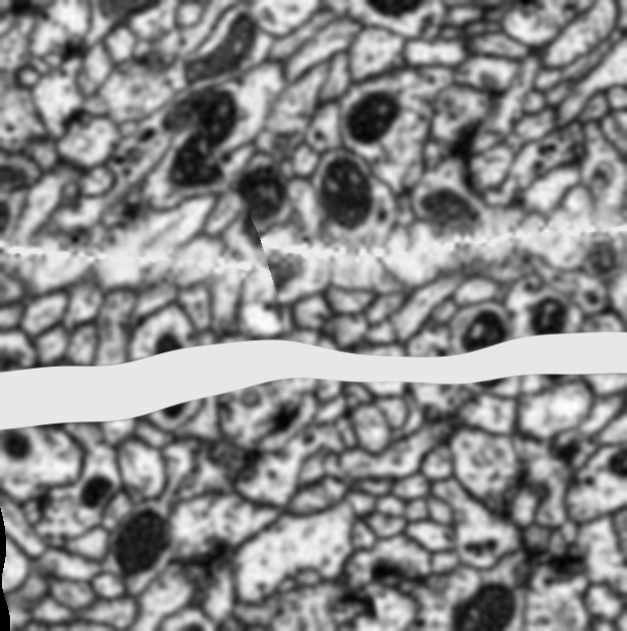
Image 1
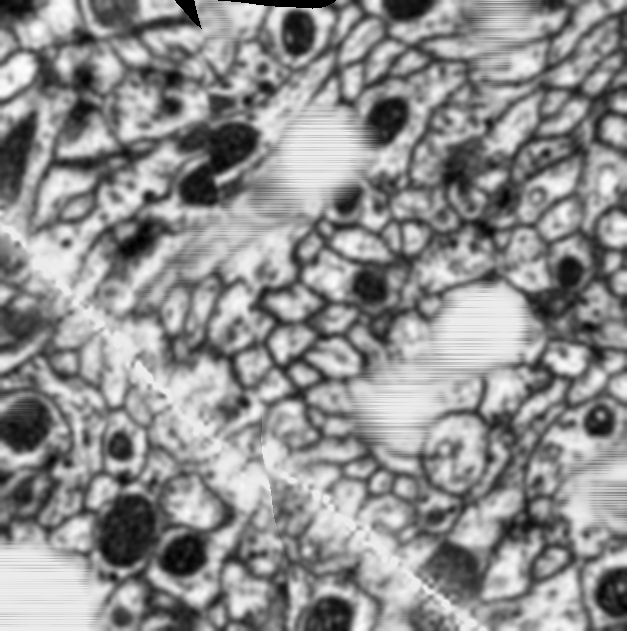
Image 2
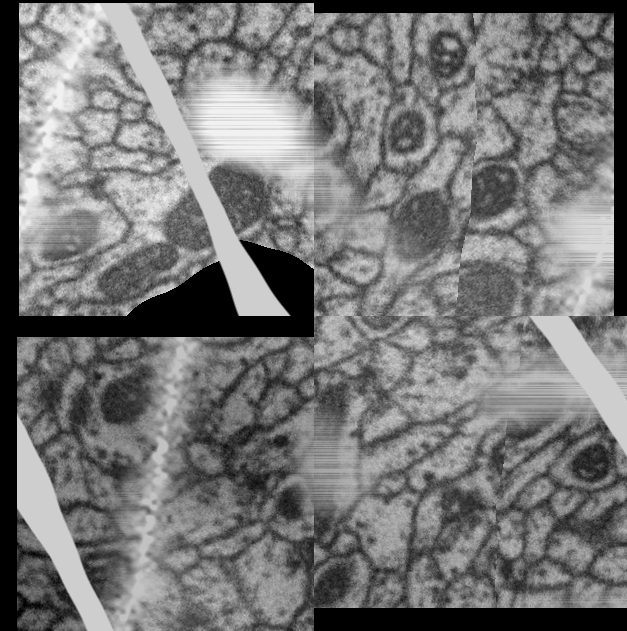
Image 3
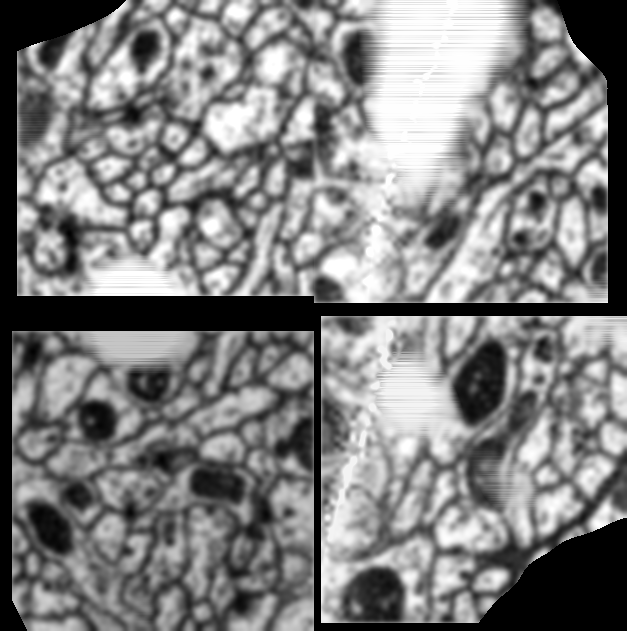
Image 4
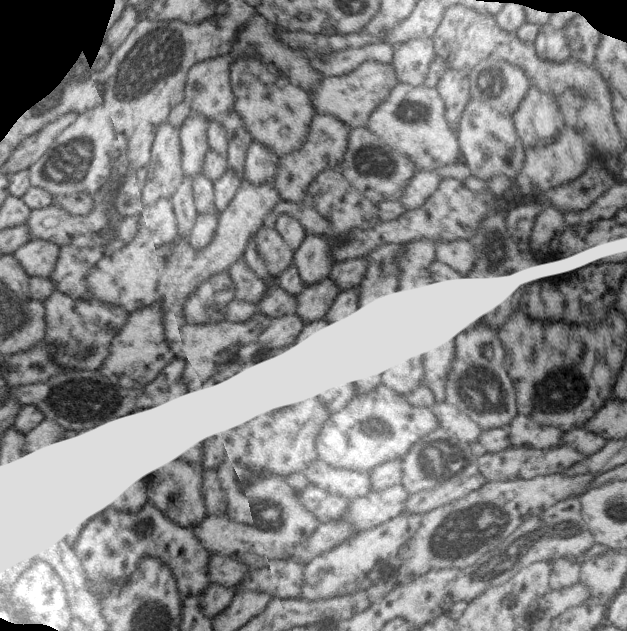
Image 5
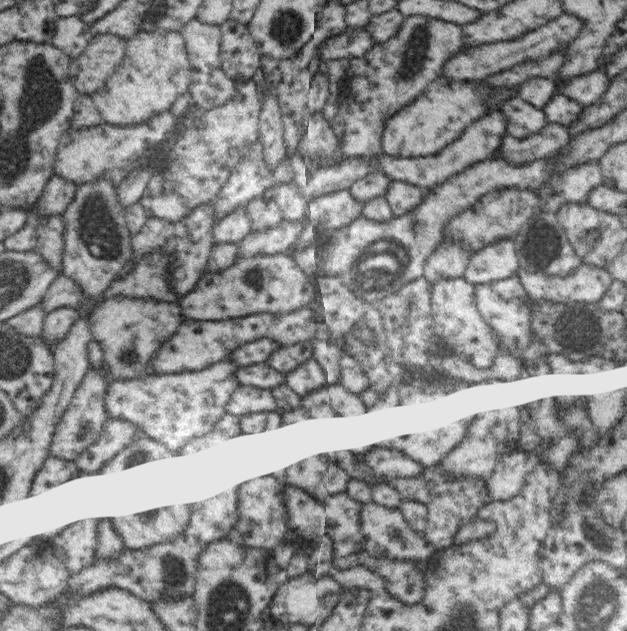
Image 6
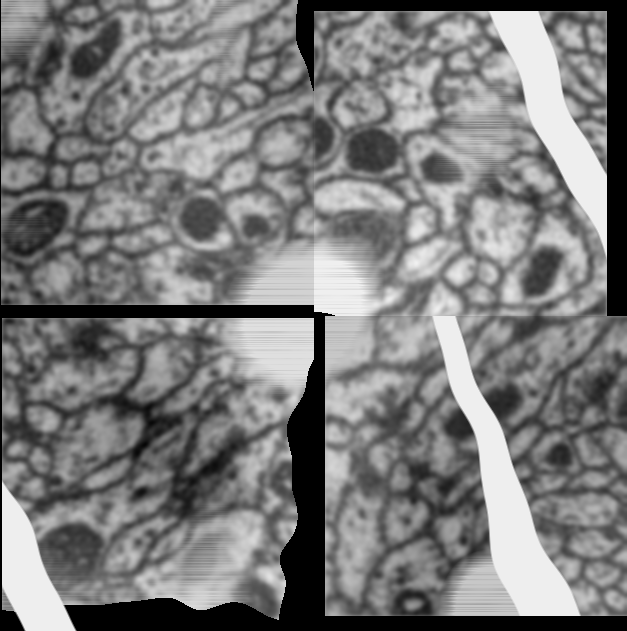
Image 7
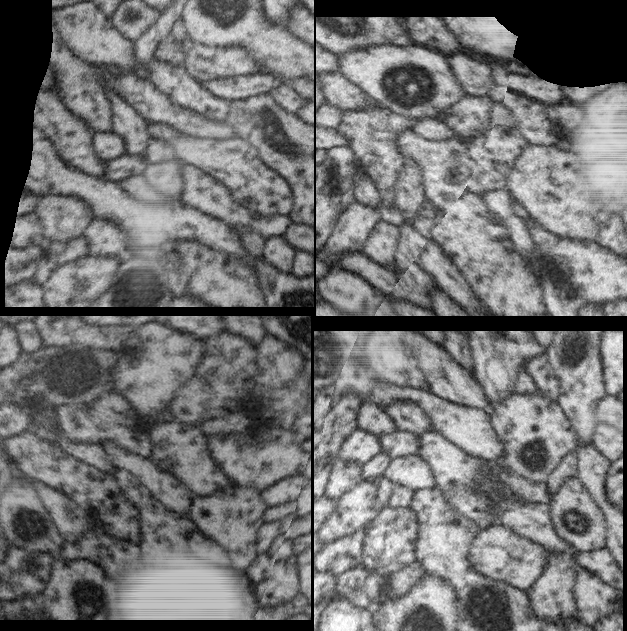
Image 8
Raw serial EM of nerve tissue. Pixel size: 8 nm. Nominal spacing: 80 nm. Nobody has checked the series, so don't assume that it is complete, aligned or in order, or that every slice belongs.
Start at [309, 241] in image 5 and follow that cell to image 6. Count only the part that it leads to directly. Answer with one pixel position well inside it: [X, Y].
[308, 377]

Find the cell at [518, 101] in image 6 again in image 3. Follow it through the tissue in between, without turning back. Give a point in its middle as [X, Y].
[281, 401]

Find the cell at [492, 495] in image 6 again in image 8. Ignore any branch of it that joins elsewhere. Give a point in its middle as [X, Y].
[168, 490]

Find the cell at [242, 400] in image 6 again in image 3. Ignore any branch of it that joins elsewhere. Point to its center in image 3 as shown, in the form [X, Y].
[562, 48]

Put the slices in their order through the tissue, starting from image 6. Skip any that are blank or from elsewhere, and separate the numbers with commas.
6, 8, 7, 3, 2, 5, 1, 4

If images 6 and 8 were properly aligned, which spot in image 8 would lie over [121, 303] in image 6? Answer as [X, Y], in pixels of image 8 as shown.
[549, 410]

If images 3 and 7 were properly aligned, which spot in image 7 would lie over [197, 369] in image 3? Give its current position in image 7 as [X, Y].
[149, 65]

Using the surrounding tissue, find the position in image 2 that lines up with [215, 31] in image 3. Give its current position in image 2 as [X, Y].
[455, 409]

